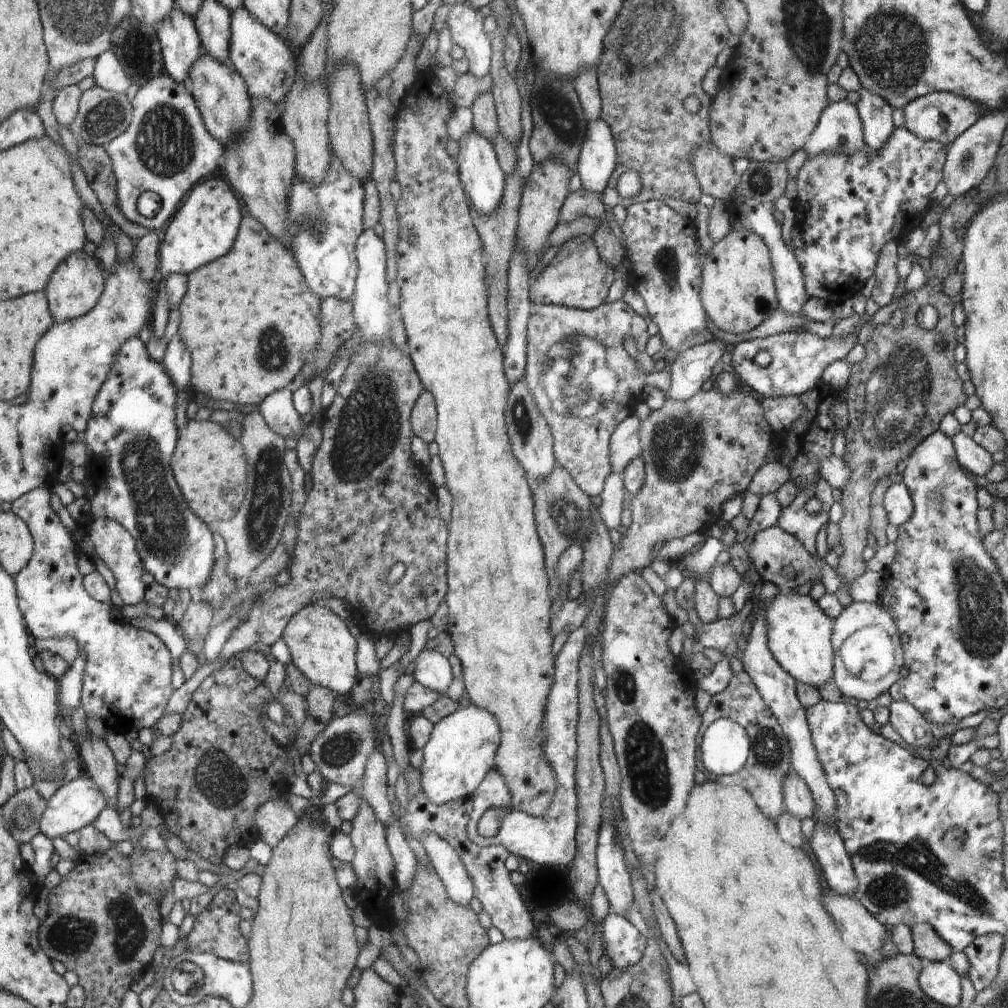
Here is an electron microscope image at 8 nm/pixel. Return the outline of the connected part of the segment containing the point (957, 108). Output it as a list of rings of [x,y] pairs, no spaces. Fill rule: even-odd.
[[[934,91],[912,99],[904,108],[905,127],[918,138],[952,144],[960,134],[969,129],[984,110],[969,98],[964,98],[946,91]]]

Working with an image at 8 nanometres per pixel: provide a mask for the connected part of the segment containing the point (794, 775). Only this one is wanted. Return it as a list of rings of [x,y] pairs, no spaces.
[[[794,770],[784,777],[783,795],[784,806],[792,816],[802,821],[816,814],[814,795],[804,778]]]

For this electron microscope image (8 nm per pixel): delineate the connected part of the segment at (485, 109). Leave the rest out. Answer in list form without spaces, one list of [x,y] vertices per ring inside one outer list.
[[[484,91],[476,96],[471,109],[473,110],[473,128],[494,141],[499,132],[499,121],[495,98],[491,91]]]

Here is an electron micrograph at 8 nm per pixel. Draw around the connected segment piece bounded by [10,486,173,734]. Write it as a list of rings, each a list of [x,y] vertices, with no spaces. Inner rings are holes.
[[[48,487],[32,489],[10,508],[24,520],[33,538],[33,555],[15,576],[19,609],[28,618],[34,639],[71,636],[87,654],[81,688],[85,714],[101,718],[107,729],[126,734],[132,728],[151,729],[163,716],[171,698],[170,654],[155,634],[136,628],[125,620],[112,621],[111,603],[98,602],[82,588],[76,566],[74,542],[50,506]]]

